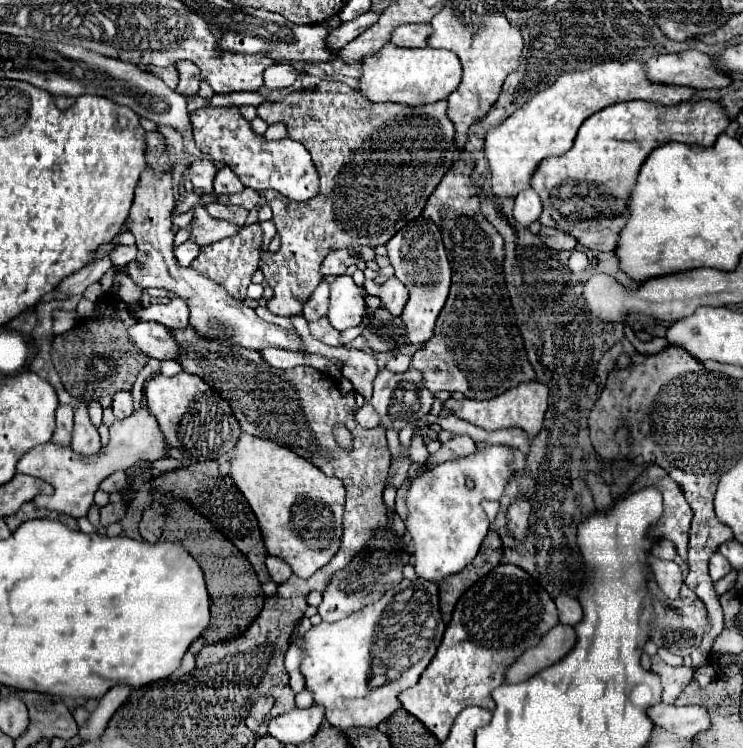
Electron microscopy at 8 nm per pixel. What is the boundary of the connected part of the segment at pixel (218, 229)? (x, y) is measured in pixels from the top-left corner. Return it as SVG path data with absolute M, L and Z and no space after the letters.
M198 208L194 214L194 220L192 220L190 240L194 240L200 246L206 246L206 244L214 244L222 238L230 238L230 236L238 234L238 230L240 230L240 226L234 226L226 220L214 220L214 218L210 218L210 214L206 214L204 208Z

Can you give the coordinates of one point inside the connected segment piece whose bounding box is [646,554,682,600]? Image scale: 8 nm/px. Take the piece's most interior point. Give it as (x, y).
(667, 574)

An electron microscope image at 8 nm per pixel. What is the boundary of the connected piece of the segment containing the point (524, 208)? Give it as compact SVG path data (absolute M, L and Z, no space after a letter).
M532 188L522 190L516 196L516 204L514 204L514 212L512 212L516 222L520 222L522 226L528 226L534 220L538 220L540 212L542 212L542 202L540 202L538 194Z

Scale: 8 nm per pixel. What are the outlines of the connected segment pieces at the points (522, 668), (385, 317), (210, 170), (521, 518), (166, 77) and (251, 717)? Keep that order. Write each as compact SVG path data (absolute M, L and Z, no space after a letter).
M554 626L538 646L526 650L506 672L506 682L516 684L536 676L540 670L560 662L576 644L576 630L572 626Z
M380 308L372 316L366 314L364 324L366 324L366 330L362 332L362 336L368 340L374 352L392 352L394 348L406 346L406 340L404 340L406 330L404 330L402 318L390 316Z
M200 158L184 172L184 180L190 180L196 188L202 188L204 194L210 194L216 172L218 168L214 162L210 162L208 158Z
M522 494L508 506L506 528L508 528L508 534L510 534L514 540L518 540L518 542L526 542L530 512L532 512L530 500L524 498Z
M144 66L144 70L156 74L160 80L164 80L172 90L178 86L178 70L176 66L168 66L168 68L156 68L156 66Z
M260 696L260 698L254 702L254 706L250 708L248 716L246 716L246 726L248 726L250 730L256 730L256 724L264 722L264 718L266 718L266 714L270 712L272 704L274 704L274 698L272 698L272 696Z

